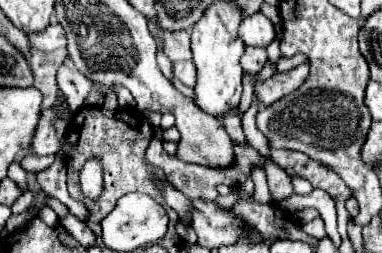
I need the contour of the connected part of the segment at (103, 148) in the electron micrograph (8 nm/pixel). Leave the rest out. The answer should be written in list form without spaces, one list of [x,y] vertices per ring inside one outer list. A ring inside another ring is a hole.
[[[86,106],[74,114],[74,118],[68,126],[68,134],[66,134],[66,138],[72,144],[72,150],[68,154],[68,166],[82,166],[84,158],[88,158],[88,156],[100,156],[102,164],[104,164],[104,192],[98,202],[82,196],[79,187],[79,169],[67,168],[68,192],[72,198],[83,202],[88,207],[90,216],[86,220],[86,226],[90,226],[96,236],[100,236],[100,218],[114,209],[120,196],[130,194],[130,192],[144,192],[156,200],[156,196],[160,194],[154,188],[154,184],[150,182],[146,164],[144,164],[144,152],[146,152],[146,146],[148,146],[152,134],[154,134],[152,124],[138,110],[122,110],[122,112],[116,112],[116,116],[108,118],[102,114],[100,108]]]

